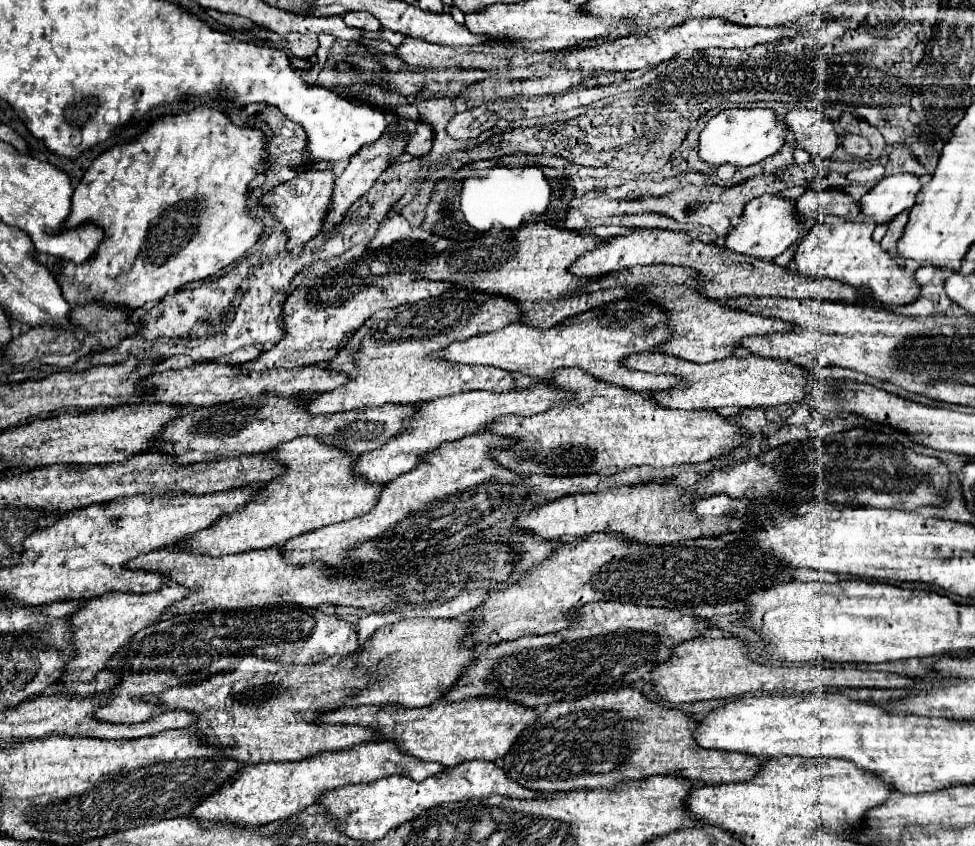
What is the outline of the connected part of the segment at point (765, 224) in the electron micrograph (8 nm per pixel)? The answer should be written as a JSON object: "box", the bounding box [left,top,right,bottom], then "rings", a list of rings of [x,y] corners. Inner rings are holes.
{"box":[724,194,802,262],"rings":[[[764,194],[764,196],[746,204],[746,208],[740,216],[740,222],[726,236],[724,248],[732,250],[736,254],[746,254],[746,256],[770,262],[778,254],[782,254],[786,248],[790,248],[798,240],[800,232],[802,232],[802,222],[796,218],[794,200]]]}

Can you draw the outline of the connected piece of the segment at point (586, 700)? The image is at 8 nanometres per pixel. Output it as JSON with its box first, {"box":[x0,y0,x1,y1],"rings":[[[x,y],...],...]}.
{"box":[504,688,762,792],"rings":[[[620,688],[618,692],[596,692],[582,696],[570,704],[550,704],[538,718],[536,724],[528,726],[512,752],[504,756],[504,772],[508,778],[516,780],[528,790],[534,792],[556,792],[556,790],[576,790],[576,788],[612,788],[622,780],[642,780],[656,774],[662,776],[680,776],[690,782],[704,784],[726,784],[726,782],[742,782],[750,780],[760,768],[762,758],[744,756],[736,752],[720,752],[720,750],[704,750],[692,740],[692,730],[696,728],[696,720],[692,720],[682,710],[664,708],[658,702],[646,700],[646,696],[634,688]]]}

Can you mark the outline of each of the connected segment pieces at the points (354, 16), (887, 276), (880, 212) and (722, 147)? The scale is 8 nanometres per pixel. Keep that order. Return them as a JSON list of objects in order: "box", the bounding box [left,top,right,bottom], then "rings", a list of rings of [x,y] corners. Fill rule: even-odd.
[{"box":[344,12,382,30],"rings":[[[348,12],[344,14],[344,22],[360,30],[380,30],[382,28],[382,24],[368,12]]]},{"box":[794,216,920,310],"rings":[[[820,216],[816,226],[808,232],[808,236],[798,244],[794,252],[796,272],[800,276],[830,278],[858,288],[864,294],[870,294],[886,310],[914,302],[920,292],[914,274],[898,268],[894,258],[872,240],[872,232],[872,222],[848,222],[836,216]]]},{"box":[860,174,920,224],"rings":[[[896,174],[882,178],[860,198],[860,210],[874,224],[886,224],[896,214],[910,210],[920,192],[920,178],[914,174]]]},{"box":[698,108,786,168],"rings":[[[766,108],[722,110],[700,132],[698,158],[710,166],[732,164],[736,168],[746,168],[776,154],[784,144],[782,140],[784,134],[786,134],[786,128],[782,124],[782,118],[774,116],[772,110],[766,110]]]}]

